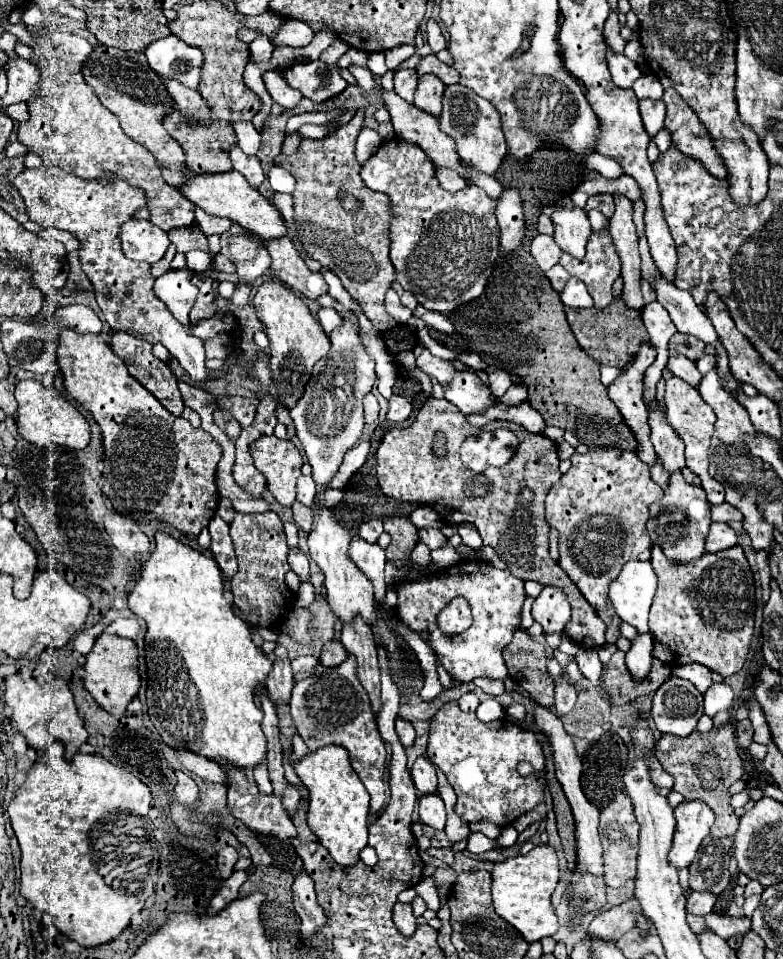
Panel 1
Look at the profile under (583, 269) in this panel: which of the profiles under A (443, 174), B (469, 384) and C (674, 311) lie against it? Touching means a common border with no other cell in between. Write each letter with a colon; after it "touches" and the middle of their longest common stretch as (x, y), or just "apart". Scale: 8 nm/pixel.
A: apart
B: apart
C: apart

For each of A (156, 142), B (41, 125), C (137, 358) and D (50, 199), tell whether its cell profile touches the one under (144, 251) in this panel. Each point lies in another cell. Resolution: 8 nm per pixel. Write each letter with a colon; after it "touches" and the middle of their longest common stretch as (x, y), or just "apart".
A: apart
B: touches (157, 226)
C: apart
D: touches (122, 250)

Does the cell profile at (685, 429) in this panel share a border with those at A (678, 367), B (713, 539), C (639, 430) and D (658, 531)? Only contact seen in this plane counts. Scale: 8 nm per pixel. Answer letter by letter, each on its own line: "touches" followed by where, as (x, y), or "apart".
A: touches (685, 381)
B: apart
C: apart
D: touches (705, 494)

